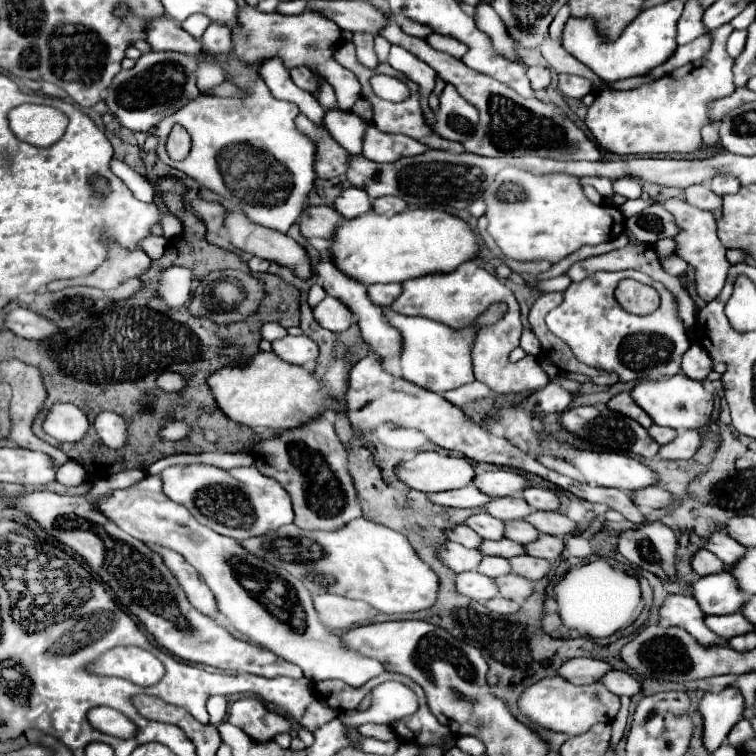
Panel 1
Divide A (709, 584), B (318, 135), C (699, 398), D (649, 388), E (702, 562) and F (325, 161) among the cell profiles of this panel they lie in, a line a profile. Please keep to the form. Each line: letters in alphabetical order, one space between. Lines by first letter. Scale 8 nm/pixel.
A
B F
C D
E

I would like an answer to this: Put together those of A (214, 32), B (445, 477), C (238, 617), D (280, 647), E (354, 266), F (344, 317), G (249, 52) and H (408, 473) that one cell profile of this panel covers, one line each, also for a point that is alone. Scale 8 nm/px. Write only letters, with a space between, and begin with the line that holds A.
A
B H
C D
E
F
G

